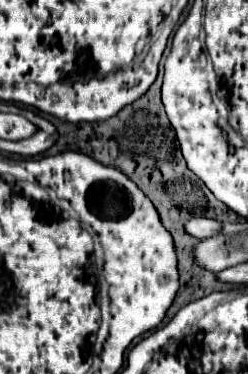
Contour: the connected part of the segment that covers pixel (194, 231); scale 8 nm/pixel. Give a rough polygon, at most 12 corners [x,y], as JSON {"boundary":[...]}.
{"boundary":[[193,217],[185,229],[197,239],[223,231],[217,219]]}

